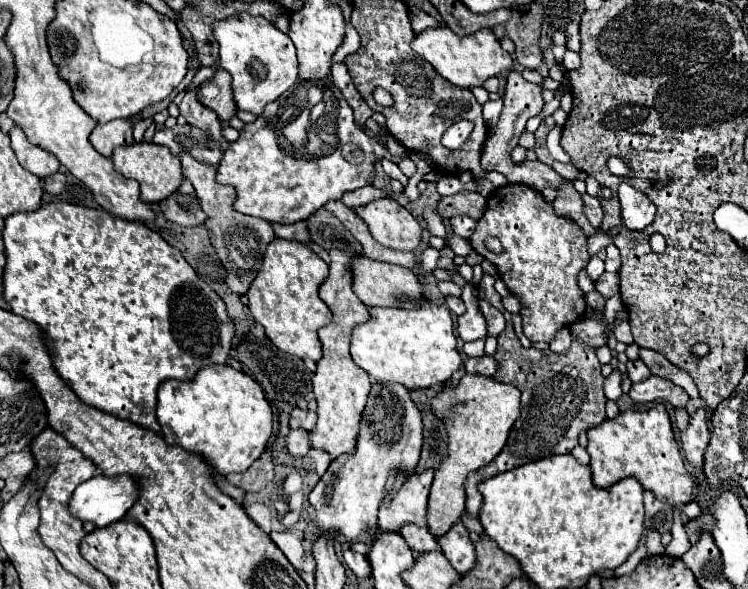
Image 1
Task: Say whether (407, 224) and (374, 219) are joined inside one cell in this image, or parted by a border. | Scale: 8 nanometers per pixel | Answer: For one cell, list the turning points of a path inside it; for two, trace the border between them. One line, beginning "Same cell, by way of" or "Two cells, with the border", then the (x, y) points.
Same cell, by way of (390, 220)

